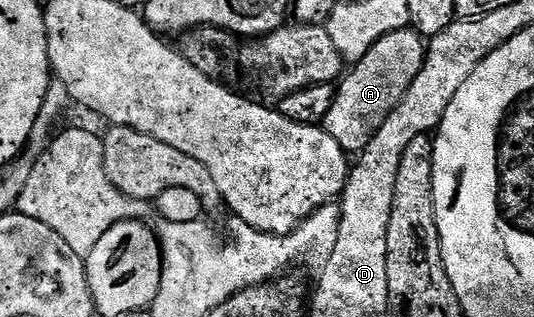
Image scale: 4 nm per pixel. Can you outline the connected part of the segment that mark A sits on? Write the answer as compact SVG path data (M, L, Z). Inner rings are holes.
M410 27L400 29L391 35L383 35L363 59L359 59L352 66L353 69L340 78L336 86L337 98L327 111L323 122L323 128L343 147L346 154L360 155L371 143L375 131L383 127L383 123L395 111L395 107L407 95L411 83L415 83L415 75L425 62L425 51L427 45L420 33ZM349 73L349 74L348 74Z

